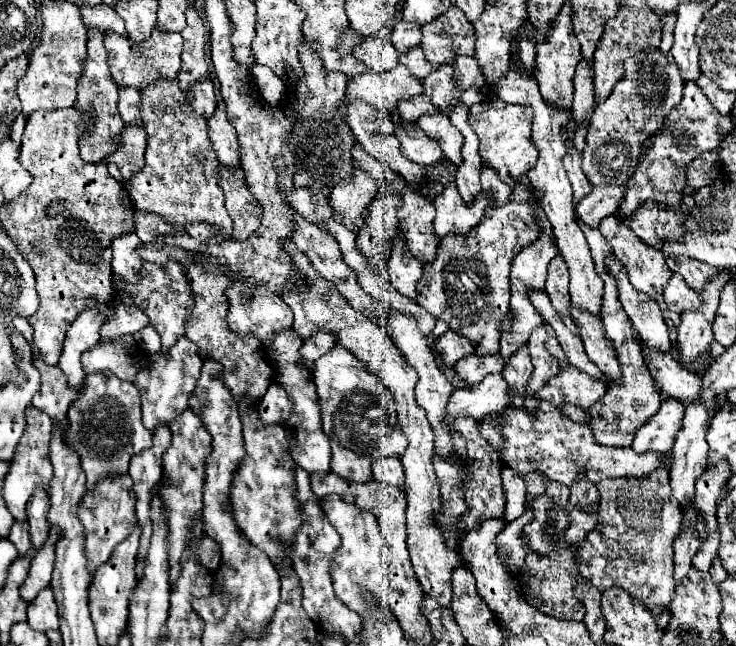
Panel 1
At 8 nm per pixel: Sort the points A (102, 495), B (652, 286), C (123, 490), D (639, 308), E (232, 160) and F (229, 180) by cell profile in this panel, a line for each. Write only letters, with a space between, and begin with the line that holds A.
A C
B
D
E
F

